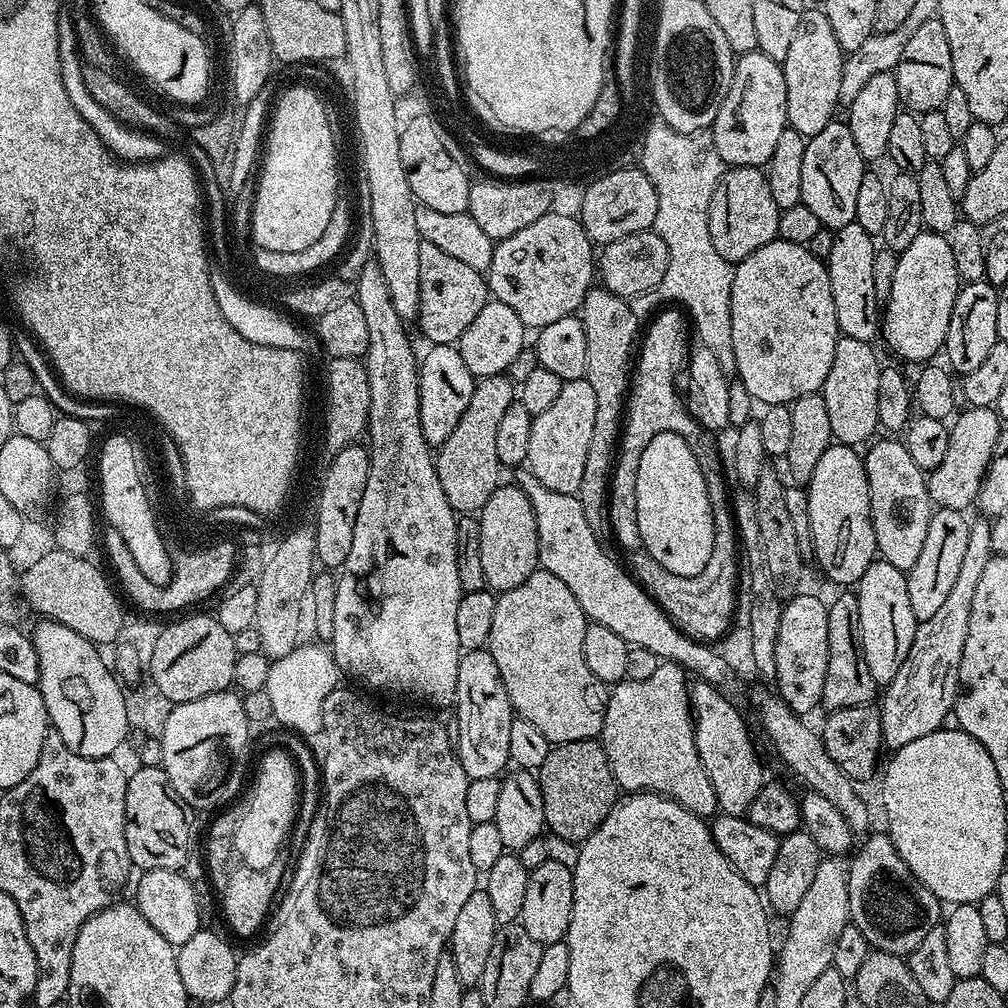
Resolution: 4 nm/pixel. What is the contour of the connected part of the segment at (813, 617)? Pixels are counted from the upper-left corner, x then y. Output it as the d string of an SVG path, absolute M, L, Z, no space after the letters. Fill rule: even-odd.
M796 596L785 603L778 623L775 643L777 676L775 691L802 717L807 717L822 704L822 686L826 686L826 662L828 661L828 604L816 596Z

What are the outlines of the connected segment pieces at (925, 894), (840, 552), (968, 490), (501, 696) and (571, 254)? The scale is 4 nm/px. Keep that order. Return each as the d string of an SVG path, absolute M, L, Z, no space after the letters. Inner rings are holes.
M859 848L855 849L847 869L849 919L862 931L871 947L907 956L926 938L929 930L941 923L942 901L916 879L896 848Z
M833 442L826 454L822 454L818 466L814 466L814 474L808 479L806 491L814 557L834 583L844 584L840 586L855 585L878 556L863 455L851 444Z
M965 407L951 421L946 458L942 458L940 465L931 469L926 476L928 493L936 508L949 508L959 512L968 510L971 504L973 507L977 503L980 488L984 485L984 477L988 475L988 463L992 460L994 446L1000 437L1001 427L1002 421L995 408Z
M475 648L472 652L461 655L458 662L455 712L454 736L458 741L462 770L466 770L468 779L499 777L510 764L510 726L514 713L506 694L506 686L502 686L502 674L498 674L498 665L484 648Z
M559 210L550 211L542 218L538 218L538 222L530 222L526 230L510 234L510 238L499 241L493 247L492 261L486 273L488 291L498 302L506 302L506 306L510 306L510 310L514 310L518 318L522 318L525 329L545 328L550 326L550 322L558 322L558 318L579 313L580 303L586 298L589 288L593 287L594 273L598 268L592 251L592 239L588 237L575 215L567 216Z

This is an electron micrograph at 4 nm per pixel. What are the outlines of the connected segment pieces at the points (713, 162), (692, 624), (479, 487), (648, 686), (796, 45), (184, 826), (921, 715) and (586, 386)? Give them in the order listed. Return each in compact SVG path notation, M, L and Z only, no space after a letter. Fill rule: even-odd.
M653 118L647 121L644 130L648 134L648 148L644 148L644 164L648 164L648 172L652 172L650 180L656 180L654 190L658 194L658 214L654 230L666 242L668 251L668 269L666 278L654 290L646 294L657 306L667 305L667 300L677 300L677 305L686 309L691 323L694 325L694 336L706 350L714 353L718 363L722 365L722 374L729 378L736 376L734 362L734 342L730 334L730 290L734 282L733 261L722 258L718 250L714 250L714 242L710 242L710 198L714 198L714 190L724 177L726 165L714 146L711 131L679 132L674 130L664 120Z
M720 496L720 516L714 516L714 526L712 556L700 575L670 574L664 567L660 572L637 572L635 575L637 583L655 598L680 631L702 642L718 640L733 623L740 547L730 496Z
M507 374L502 376L485 376L477 379L474 394L470 394L470 402L462 418L458 418L458 426L446 442L438 445L434 459L438 470L438 482L442 482L442 490L450 502L452 511L457 514L476 514L482 506L486 506L486 498L494 494L494 490L502 483L502 465L498 458L496 436L502 414L517 399L518 388Z
M662 662L650 678L625 678L615 685L608 693L606 718L598 739L606 750L617 785L625 793L654 791L676 800L695 816L717 815L718 794L714 794L710 774L706 774L698 756L690 680L681 664Z
M819 7L805 10L782 62L786 78L788 127L798 130L798 134L806 138L818 134L818 130L837 115L836 108L841 107L838 86L842 86L845 55L838 46L838 38L834 38L834 30L830 30L830 18L826 18L824 11Z
M140 766L137 769L136 773L133 771L129 775L126 786L126 830L124 831L126 834L126 850L137 869L183 869L193 851L192 816L194 816L194 809L181 798L178 790L174 790L174 786L170 786L170 778L165 774L163 767L145 768Z
M978 516L978 519L974 518L969 523L966 551L949 597L942 602L941 608L933 617L917 623L910 653L899 667L893 682L885 687L886 694L884 698L881 697L879 713L884 745L891 751L935 732L942 727L944 716L955 707L956 697L960 692L962 649L966 642L966 630L969 629L975 587L978 586L983 568L994 555L991 548L991 528L991 521L984 516Z
M566 380L557 400L545 412L532 417L527 471L558 494L579 493L582 469L586 467L586 450L590 450L590 433L594 430L594 386L583 380Z

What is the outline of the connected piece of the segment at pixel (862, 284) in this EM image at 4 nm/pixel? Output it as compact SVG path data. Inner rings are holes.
M853 222L835 229L834 247L826 258L840 335L858 338L858 342L875 341L882 328L882 304L874 294L874 254L877 247L871 234Z

